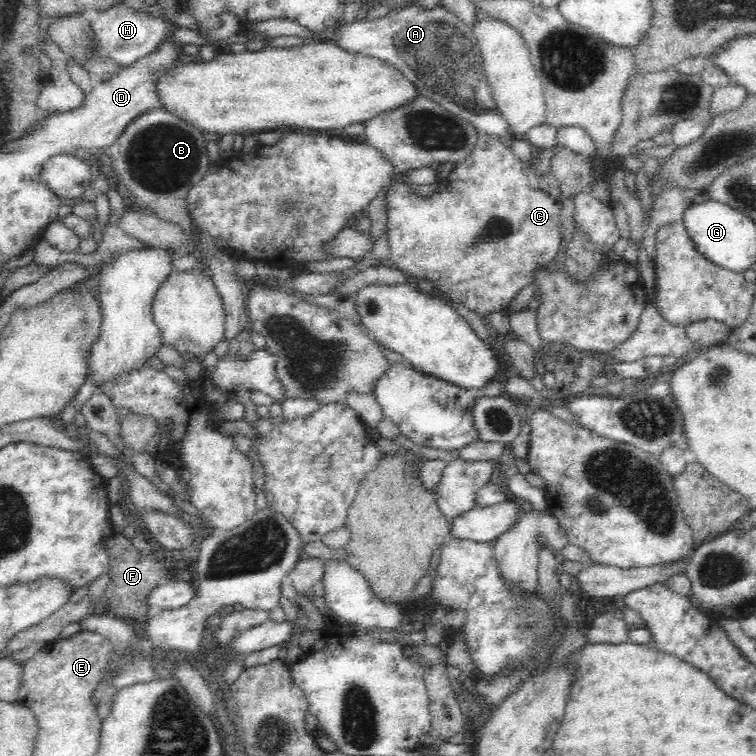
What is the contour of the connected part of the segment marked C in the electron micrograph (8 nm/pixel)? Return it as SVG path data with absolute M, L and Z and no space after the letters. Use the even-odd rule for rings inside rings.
M483 133L478 134L478 145L474 150L474 153L464 162L454 166L452 172L448 174L446 178L442 178L440 183L437 183L438 188L434 188L434 192L430 192L430 196L419 196L410 191L410 187L407 186L407 182L401 179L399 182L395 182L388 187L388 244L389 244L389 256L388 263L392 267L403 270L408 276L416 276L416 278L424 278L428 282L432 282L435 288L442 291L449 298L452 298L457 303L463 304L466 308L470 308L478 314L483 320L488 330L490 331L490 339L498 340L500 334L490 325L490 316L494 312L506 312L508 311L508 304L518 296L518 292L522 288L526 288L529 284L533 284L536 280L536 274L540 268L544 268L549 263L554 261L554 258L558 256L558 250L560 246L564 245L563 236L561 234L560 223L560 209L562 208L562 202L556 198L551 197L544 190L540 189L538 185L539 178L534 174L533 169L524 167L522 163L518 163L518 159L512 155L510 151L510 144L505 145L498 138L491 138Z

